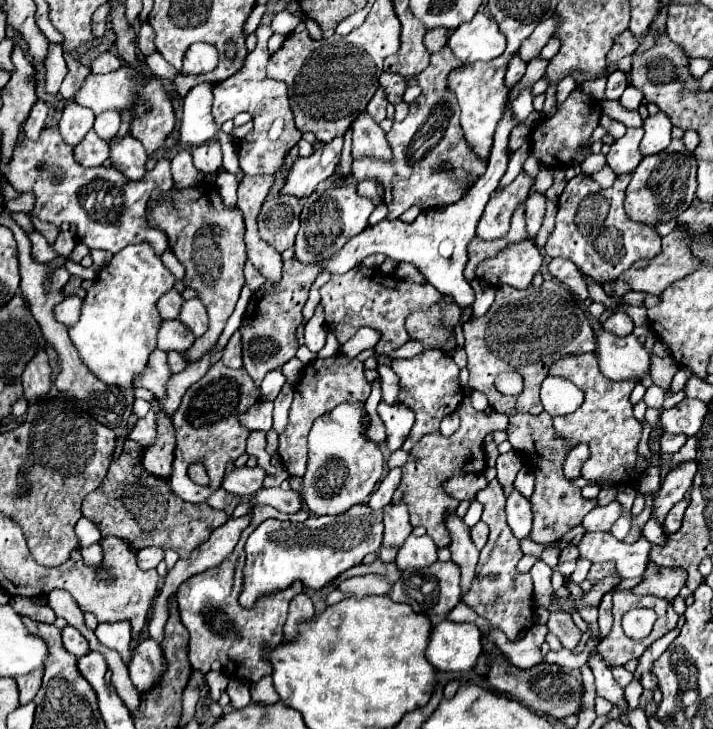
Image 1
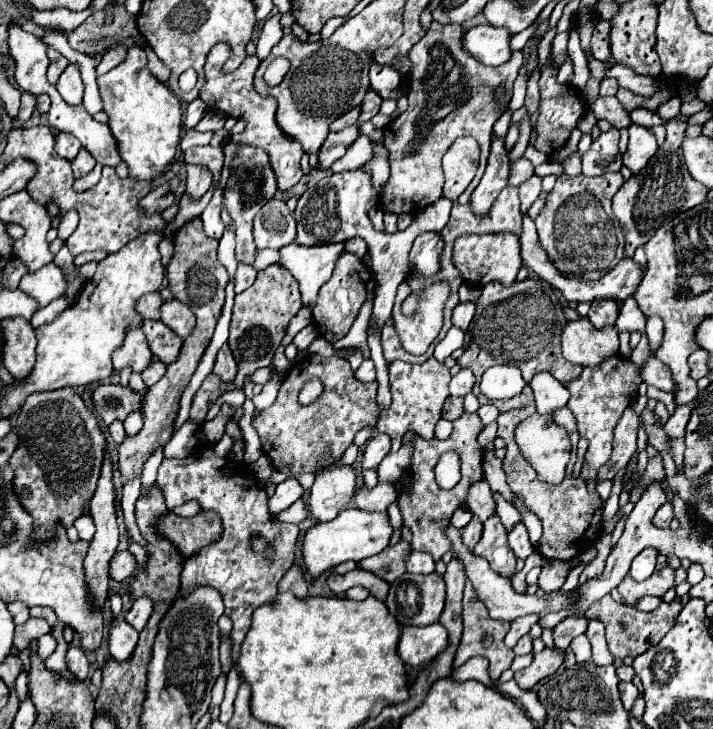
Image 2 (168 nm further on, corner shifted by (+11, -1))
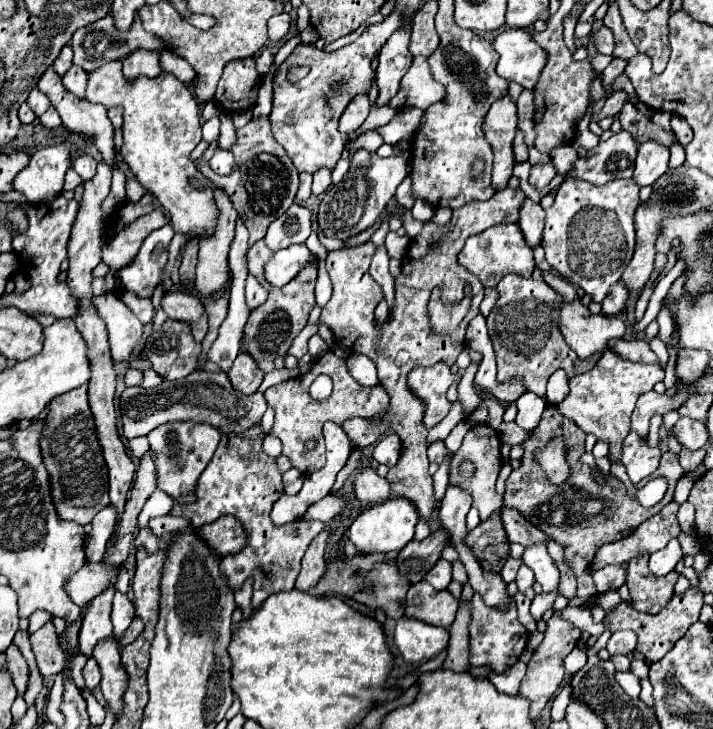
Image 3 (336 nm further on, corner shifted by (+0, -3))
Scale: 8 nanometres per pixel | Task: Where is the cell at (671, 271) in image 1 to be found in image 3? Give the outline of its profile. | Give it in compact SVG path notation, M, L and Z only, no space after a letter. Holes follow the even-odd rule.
M526 199L520 209L518 225L526 237L526 243L530 247L536 247L542 243L542 231L544 231L544 217L546 211L540 207L540 203L534 203L532 199Z

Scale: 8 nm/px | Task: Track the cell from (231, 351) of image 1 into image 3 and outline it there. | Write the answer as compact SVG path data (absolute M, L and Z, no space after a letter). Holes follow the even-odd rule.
M238 355L228 377L230 377L234 389L238 389L244 395L252 395L258 391L262 379L264 379L264 373L258 369L258 365L254 363L254 359L250 355Z

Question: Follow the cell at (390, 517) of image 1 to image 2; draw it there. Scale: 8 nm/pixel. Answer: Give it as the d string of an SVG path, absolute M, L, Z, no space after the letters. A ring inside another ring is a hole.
M377 483L375 489L371 489L371 491L367 487L363 487L363 489L357 489L357 493L355 493L357 507L361 511L369 511L369 513L373 513L373 511L387 513L389 505L395 499L397 499L397 491L389 483Z

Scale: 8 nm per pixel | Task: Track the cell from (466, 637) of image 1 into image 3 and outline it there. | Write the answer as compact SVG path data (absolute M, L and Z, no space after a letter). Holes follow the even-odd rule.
M402 617L396 621L394 641L406 663L424 663L436 657L448 645L448 631L444 627L432 627L420 619Z

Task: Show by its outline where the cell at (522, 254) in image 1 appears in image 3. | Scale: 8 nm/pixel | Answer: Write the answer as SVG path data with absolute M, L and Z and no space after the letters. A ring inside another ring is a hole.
M500 223L496 227L482 231L480 235L472 235L466 241L464 249L460 251L458 263L462 267L466 267L470 273L474 273L482 281L484 287L496 287L498 281L508 273L530 277L536 267L534 257L532 257L532 249L524 241L524 235L522 235L518 223Z

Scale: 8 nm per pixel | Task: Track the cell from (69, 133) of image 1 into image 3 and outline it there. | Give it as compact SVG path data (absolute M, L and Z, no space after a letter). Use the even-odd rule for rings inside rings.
M80 155L74 159L74 171L82 177L82 181L88 181L96 173L96 161L92 159L92 155Z

